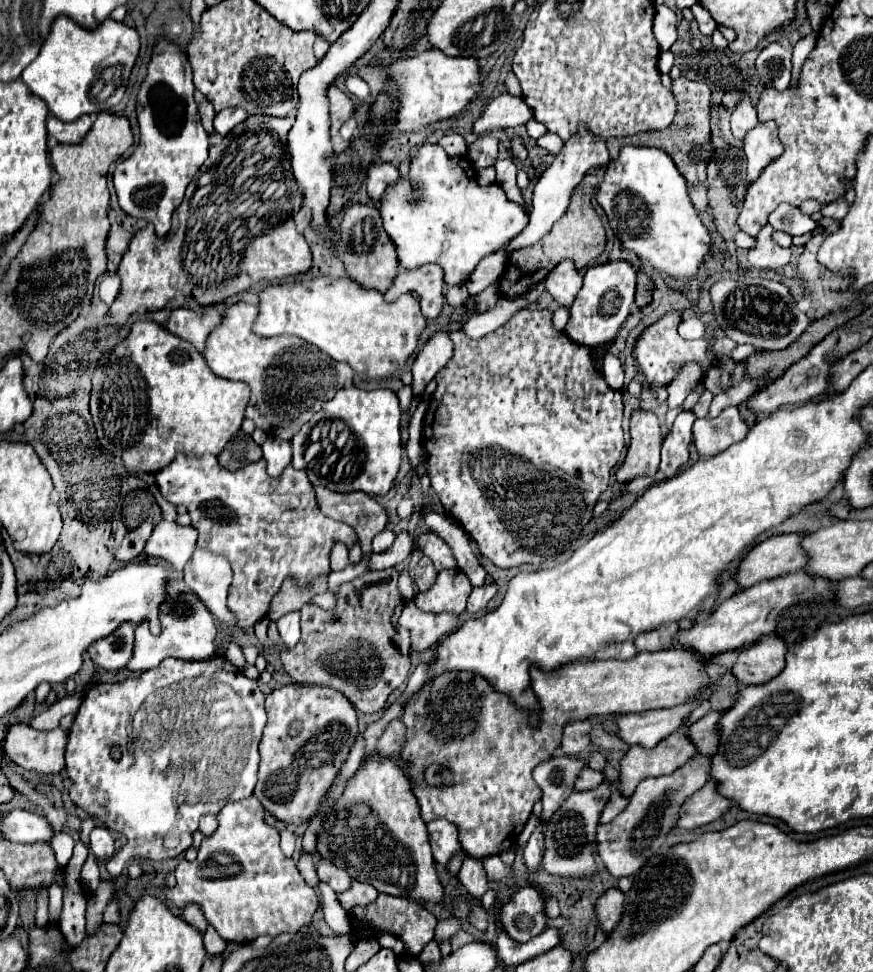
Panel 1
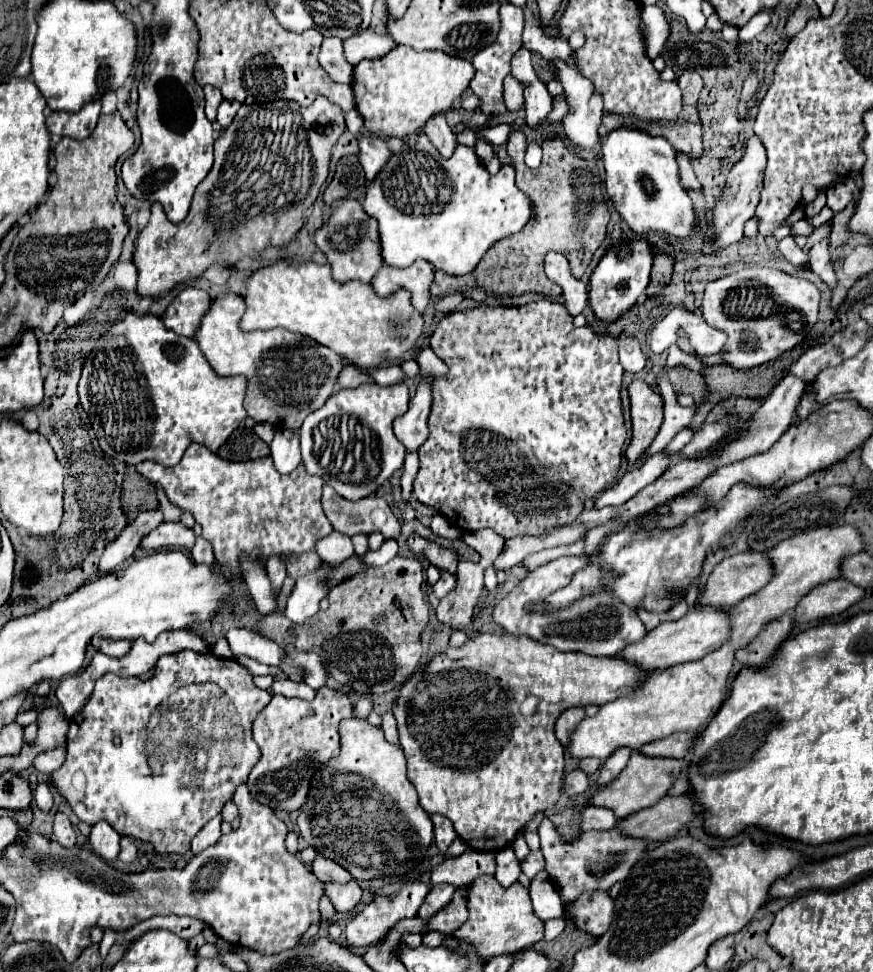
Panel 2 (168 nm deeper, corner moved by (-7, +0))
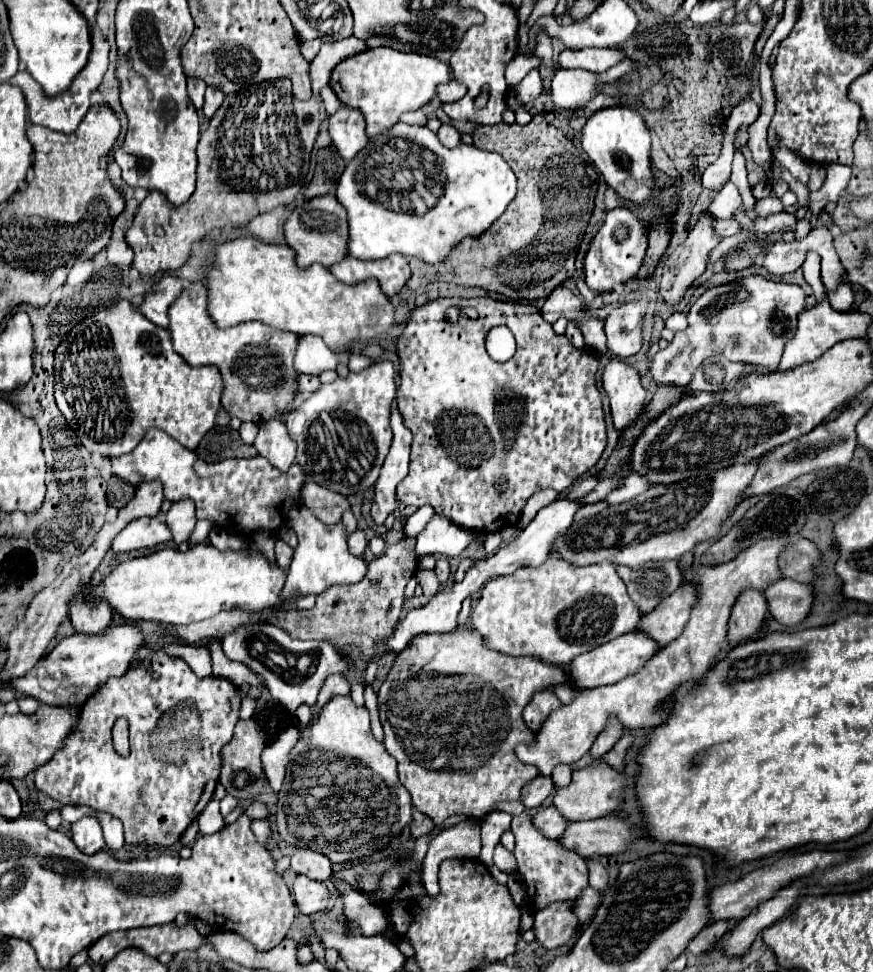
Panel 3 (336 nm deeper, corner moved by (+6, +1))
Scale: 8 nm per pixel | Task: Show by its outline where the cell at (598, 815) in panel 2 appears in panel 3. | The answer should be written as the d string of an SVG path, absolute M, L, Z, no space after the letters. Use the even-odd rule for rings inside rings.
M554 805L548 807L548 809L544 809L544 811L540 811L538 815L534 815L532 823L548 839L556 839L558 835L562 835L564 829L566 829L566 825L568 825L568 821L558 813L558 809Z

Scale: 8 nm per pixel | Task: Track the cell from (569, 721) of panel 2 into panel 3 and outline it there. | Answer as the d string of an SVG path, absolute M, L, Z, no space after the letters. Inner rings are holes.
M550 689L538 691L538 693L534 693L534 697L530 699L530 703L526 705L526 711L522 713L524 723L526 723L532 731L536 731L536 729L540 729L542 721L548 717L548 713L554 711L554 709L558 709L560 705L562 705L562 703L558 701L558 697L556 697Z

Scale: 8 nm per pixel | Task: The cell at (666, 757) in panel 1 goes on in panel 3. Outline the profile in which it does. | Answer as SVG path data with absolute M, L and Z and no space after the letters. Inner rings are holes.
M592 763L590 767L584 767L580 771L572 773L572 783L568 787L562 787L554 795L554 807L566 817L568 821L588 821L588 819L598 819L608 813L612 813L618 807L618 799L622 793L624 785L624 775L614 771L608 765L602 763Z

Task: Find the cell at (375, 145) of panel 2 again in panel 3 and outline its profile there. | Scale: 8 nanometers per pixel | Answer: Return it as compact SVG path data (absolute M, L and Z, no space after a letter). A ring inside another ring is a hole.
M340 105L340 109L328 117L328 131L332 143L344 161L350 161L368 143L364 127L366 123L362 113L346 105Z

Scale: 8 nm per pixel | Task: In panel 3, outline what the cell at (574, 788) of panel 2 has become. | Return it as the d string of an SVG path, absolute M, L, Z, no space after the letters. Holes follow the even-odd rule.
M536 777L526 787L522 787L522 797L520 799L526 807L538 807L550 795L552 789L554 789L554 783L552 783L550 777Z

